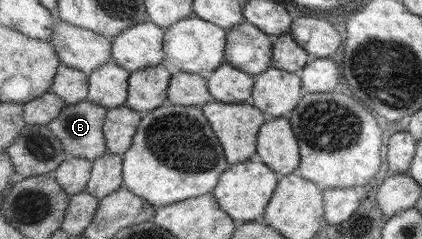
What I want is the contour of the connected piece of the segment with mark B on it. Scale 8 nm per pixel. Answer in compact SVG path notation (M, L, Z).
M85 100L66 105L48 127L64 144L67 156L94 162L108 154L104 135L104 118L107 115L107 107Z

